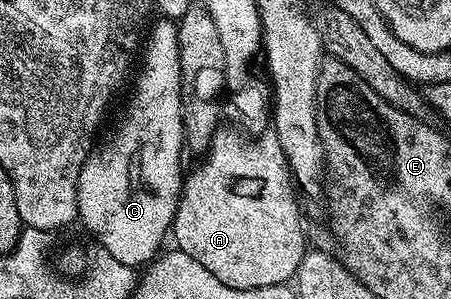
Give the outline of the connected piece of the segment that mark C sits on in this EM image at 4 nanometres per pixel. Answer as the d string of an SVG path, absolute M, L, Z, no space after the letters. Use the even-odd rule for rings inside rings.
M164 17L158 20L148 28L143 43L145 64L137 80L136 75L132 80L133 96L113 136L101 148L98 146L85 155L77 186L79 223L101 242L102 252L134 269L140 268L140 263L149 265L158 258L161 242L170 234L183 186L183 78L178 24Z

